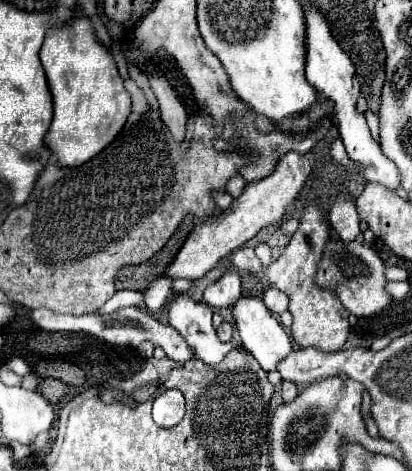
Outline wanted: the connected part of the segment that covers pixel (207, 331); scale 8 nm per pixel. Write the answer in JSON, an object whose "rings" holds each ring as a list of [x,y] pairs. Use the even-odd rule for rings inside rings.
{"rings":[[[189,294],[175,296],[169,304],[169,324],[187,340],[199,360],[217,364],[235,348],[243,348],[237,342],[221,342],[211,326],[211,308],[203,302],[195,302]]]}

